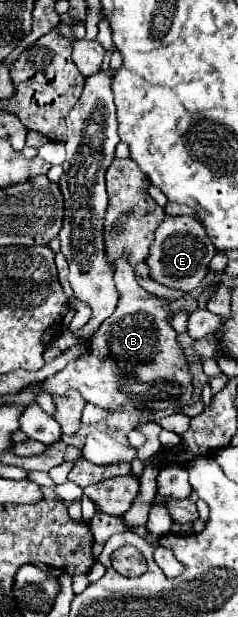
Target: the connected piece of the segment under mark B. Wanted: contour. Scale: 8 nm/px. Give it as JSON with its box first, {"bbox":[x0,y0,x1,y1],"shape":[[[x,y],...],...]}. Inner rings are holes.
{"bbox":[38,258,194,410],"shape":[[[124,258],[118,260],[118,266],[114,270],[114,282],[120,294],[118,306],[114,314],[106,318],[100,330],[92,336],[90,350],[80,358],[72,360],[64,370],[42,380],[38,388],[50,394],[52,398],[62,396],[68,390],[78,390],[86,402],[100,406],[104,410],[122,410],[124,406],[130,406],[130,404],[136,404],[140,408],[152,408],[152,410],[178,410],[192,404],[192,392],[194,392],[192,372],[190,372],[190,364],[186,360],[184,348],[178,342],[178,332],[170,326],[170,314],[172,314],[170,302],[154,294],[148,294],[142,286],[138,286],[134,272]]]}

